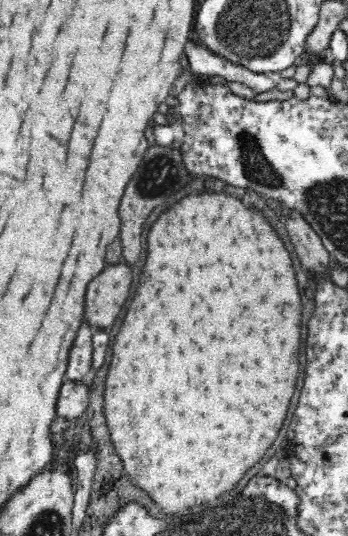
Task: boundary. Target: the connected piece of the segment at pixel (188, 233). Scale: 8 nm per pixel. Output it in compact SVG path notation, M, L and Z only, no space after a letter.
M215 192L191 194L177 202L173 208L163 212L151 226L147 236L147 260L141 272L139 288L135 290L123 326L113 344L113 360L109 364L109 374L105 380L105 416L111 432L111 440L117 448L117 454L123 460L127 474L133 484L149 492L153 502L165 514L177 514L185 508L201 506L213 502L243 478L243 474L275 442L283 420L289 410L289 402L295 392L295 380L299 376L299 354L301 354L301 296L293 272L293 264L285 244L279 240L273 226L267 218L253 208L241 204L239 198Z

